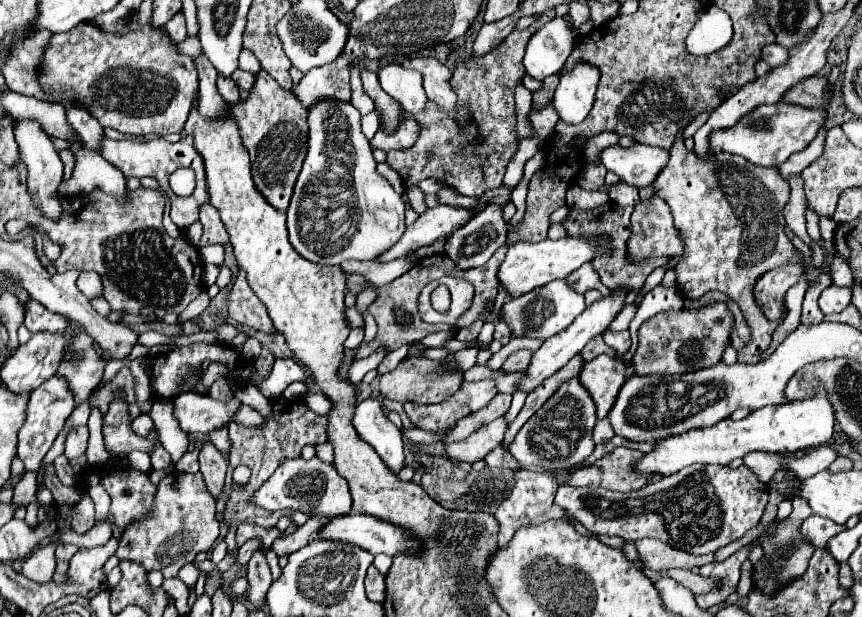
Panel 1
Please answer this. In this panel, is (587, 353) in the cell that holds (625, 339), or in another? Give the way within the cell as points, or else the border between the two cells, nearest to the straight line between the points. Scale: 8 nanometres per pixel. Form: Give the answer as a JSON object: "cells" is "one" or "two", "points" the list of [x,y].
{"cells":"two","points":[[603,335],[603,341],[605,342],[605,344],[609,348],[613,348],[613,350],[617,352],[616,357]]}

